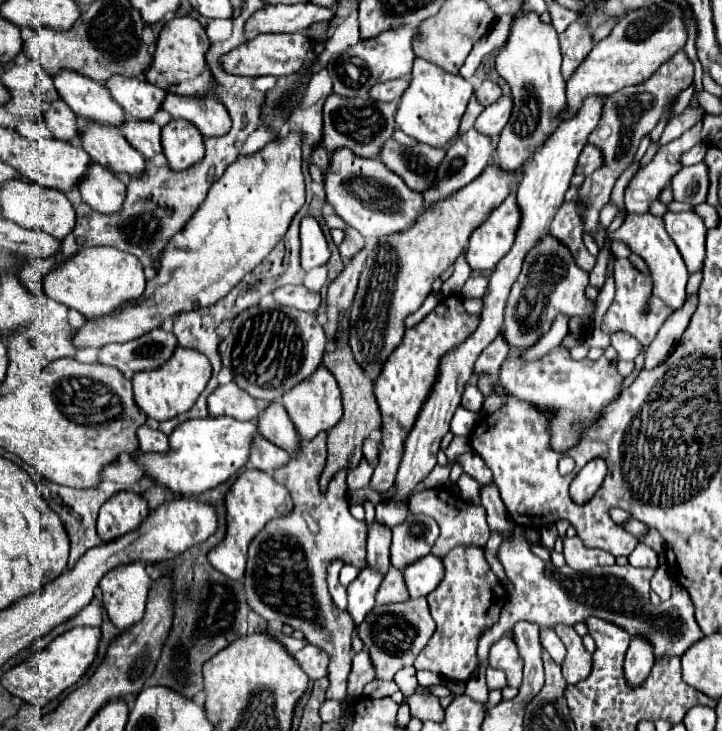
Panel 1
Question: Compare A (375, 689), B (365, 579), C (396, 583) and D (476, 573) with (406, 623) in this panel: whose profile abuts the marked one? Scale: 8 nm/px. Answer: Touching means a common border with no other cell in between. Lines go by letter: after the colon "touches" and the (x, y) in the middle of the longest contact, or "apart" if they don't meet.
A: touches (383, 679)
B: touches (364, 616)
C: touches (392, 602)
D: touches (432, 634)

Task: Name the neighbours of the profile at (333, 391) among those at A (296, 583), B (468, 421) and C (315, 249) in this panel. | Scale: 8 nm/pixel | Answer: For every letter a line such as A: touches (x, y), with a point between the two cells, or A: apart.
A: touches (313, 437)
B: apart
C: apart

